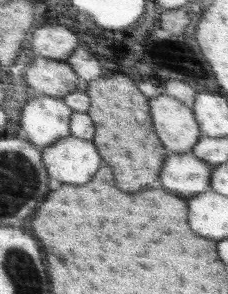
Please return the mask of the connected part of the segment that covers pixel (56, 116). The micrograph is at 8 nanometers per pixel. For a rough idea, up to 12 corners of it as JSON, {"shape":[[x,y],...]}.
{"shape":[[43,95],[25,105],[21,133],[44,148],[70,135],[74,112]]}

